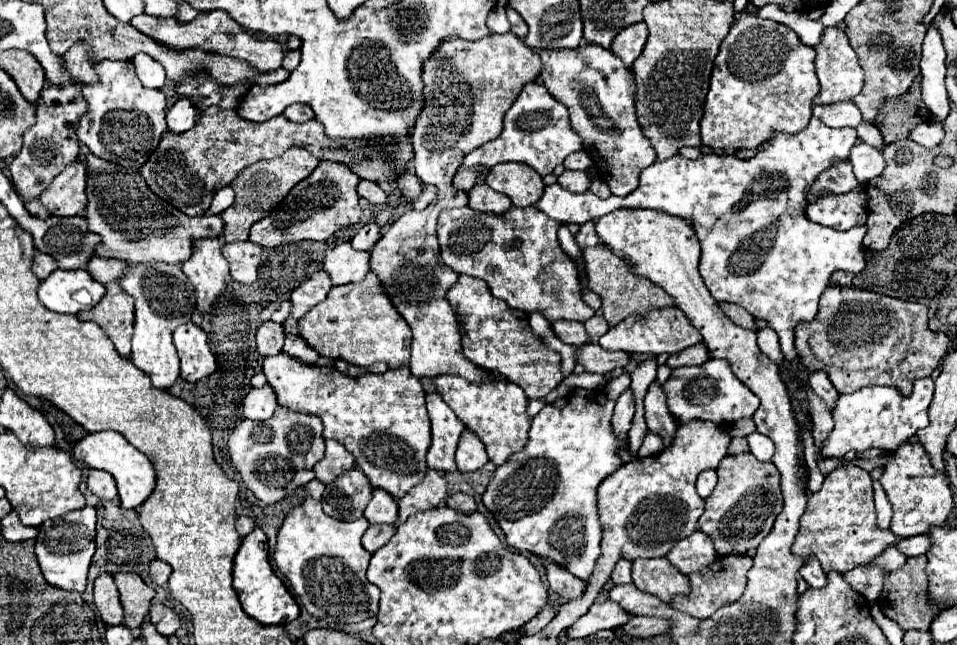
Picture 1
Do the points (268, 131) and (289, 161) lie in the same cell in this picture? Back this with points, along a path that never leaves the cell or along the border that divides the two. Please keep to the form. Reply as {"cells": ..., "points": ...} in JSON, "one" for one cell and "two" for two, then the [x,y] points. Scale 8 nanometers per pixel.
{"cells":"two","points":[[235,179],[248,166],[252,166],[252,164],[259,161],[279,158],[286,150],[293,147],[305,148],[312,156],[321,161]]}

